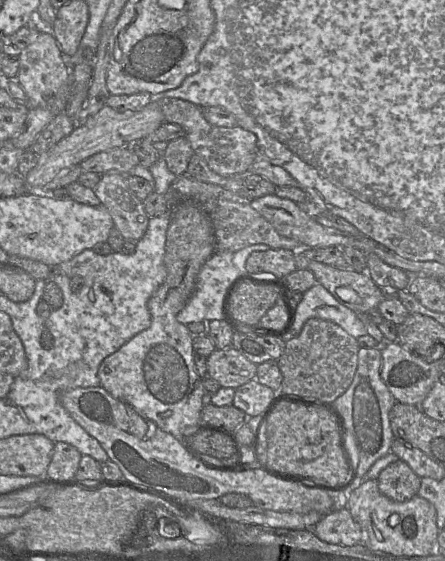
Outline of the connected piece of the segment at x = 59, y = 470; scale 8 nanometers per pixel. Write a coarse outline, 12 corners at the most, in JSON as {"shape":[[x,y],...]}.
{"shape":[[55,442],[48,480],[74,479],[81,453]]}

